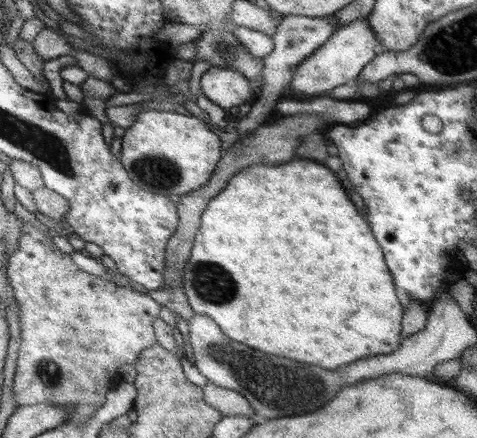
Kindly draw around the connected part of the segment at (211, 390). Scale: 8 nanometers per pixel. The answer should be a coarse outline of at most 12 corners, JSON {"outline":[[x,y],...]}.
{"outline":[[207,383],[203,400],[225,416],[254,418],[237,392]]}

